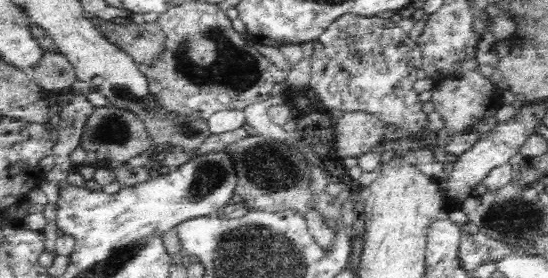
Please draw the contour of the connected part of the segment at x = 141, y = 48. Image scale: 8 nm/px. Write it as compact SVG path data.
M95 16L90 20L106 39L130 54L138 65L150 65L151 61L162 51L166 35L163 34L157 21L116 25Z

